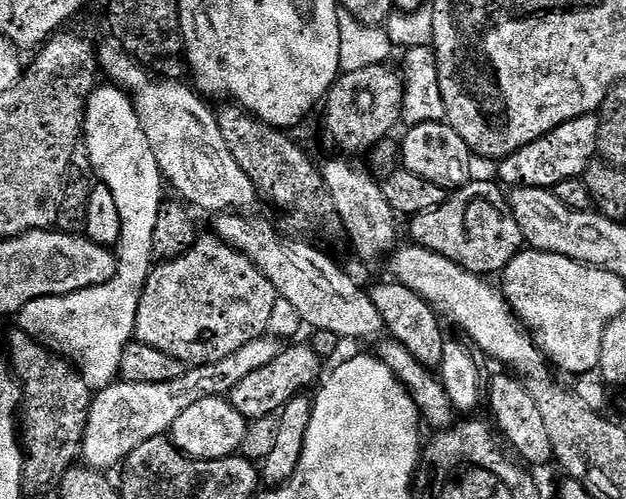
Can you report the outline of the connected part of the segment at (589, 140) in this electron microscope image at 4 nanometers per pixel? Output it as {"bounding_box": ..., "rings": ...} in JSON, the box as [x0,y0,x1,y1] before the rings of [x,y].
{"bounding_box":[497,115,598,190],"rings":[[[598,115],[582,116],[557,126],[549,134],[537,138],[537,142],[529,142],[529,146],[498,161],[497,168],[500,176],[498,179],[508,189],[546,188],[551,190],[557,182],[565,182],[565,178],[582,177],[583,171],[589,167],[592,160],[596,159],[598,146]]]}

